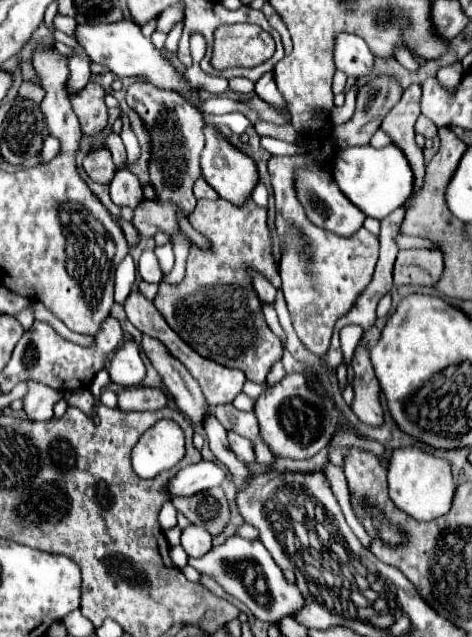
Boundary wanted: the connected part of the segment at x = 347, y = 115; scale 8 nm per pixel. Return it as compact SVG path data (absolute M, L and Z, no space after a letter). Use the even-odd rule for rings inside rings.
M355 84L346 94L345 103L341 107L333 107L332 121L334 125L340 125L348 121L354 114L356 108L356 95L358 87Z

